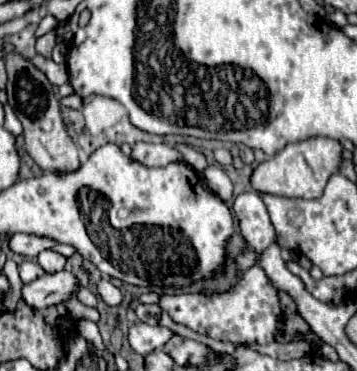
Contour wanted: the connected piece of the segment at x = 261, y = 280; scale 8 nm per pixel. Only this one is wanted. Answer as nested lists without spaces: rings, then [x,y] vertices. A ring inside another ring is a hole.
[[[253,266],[241,278],[241,282],[227,294],[203,296],[203,294],[183,294],[183,296],[161,296],[159,306],[171,316],[173,322],[183,324],[199,334],[205,334],[223,342],[237,344],[269,344],[277,332],[277,320],[281,316],[279,300],[275,288],[269,284],[263,268]]]

